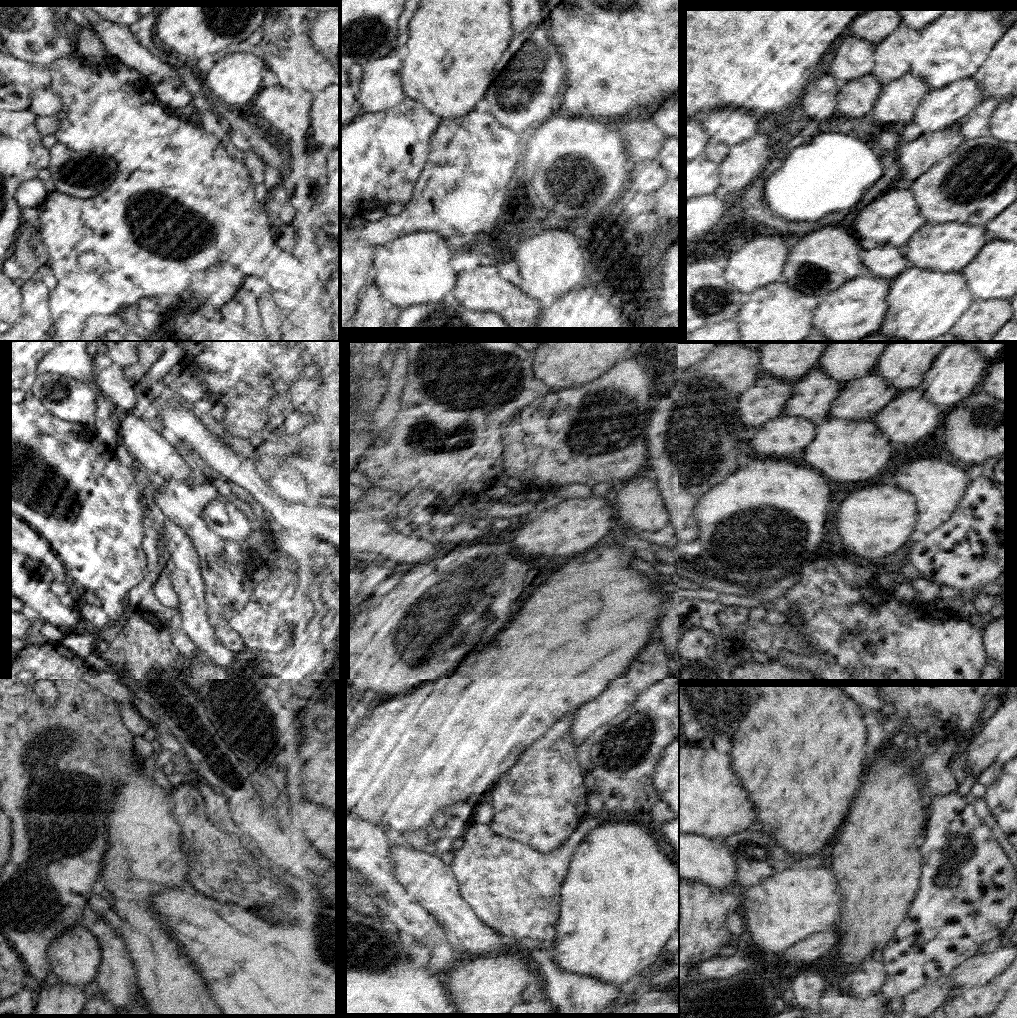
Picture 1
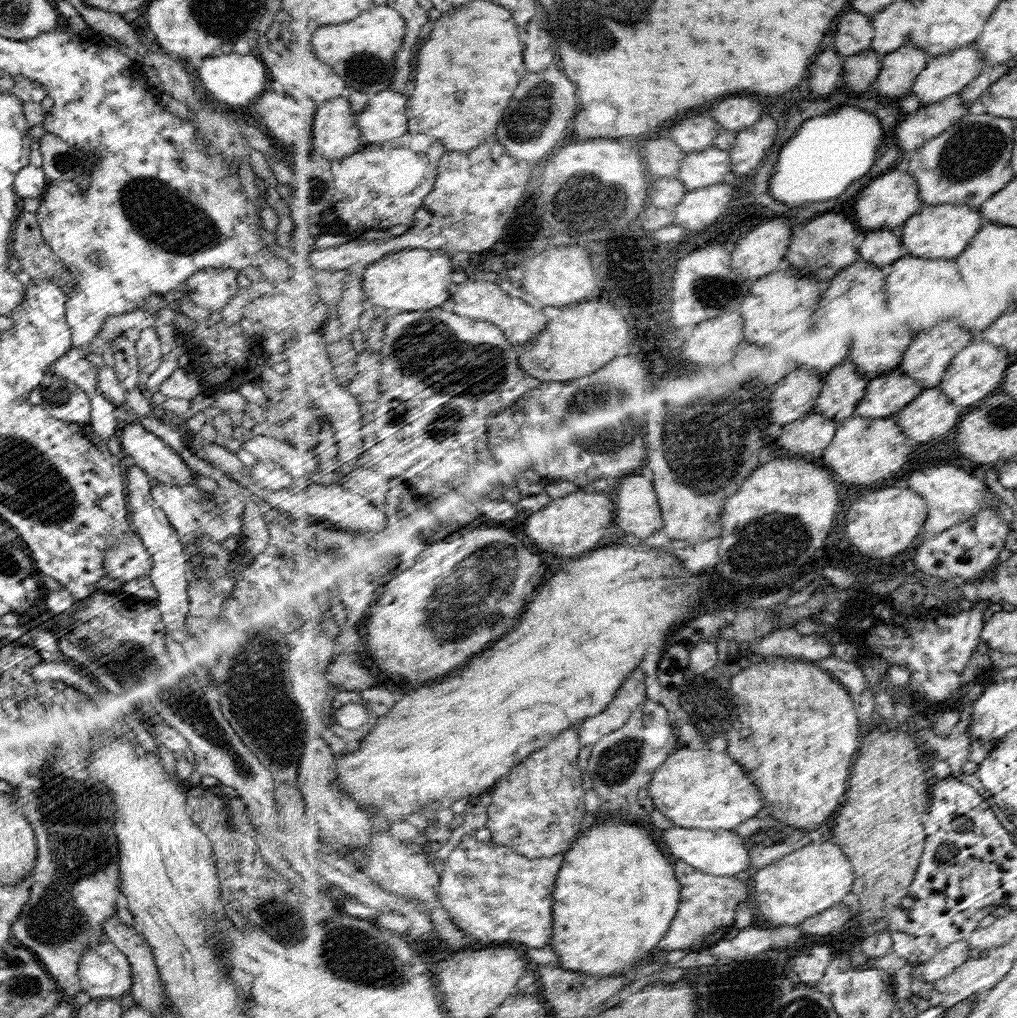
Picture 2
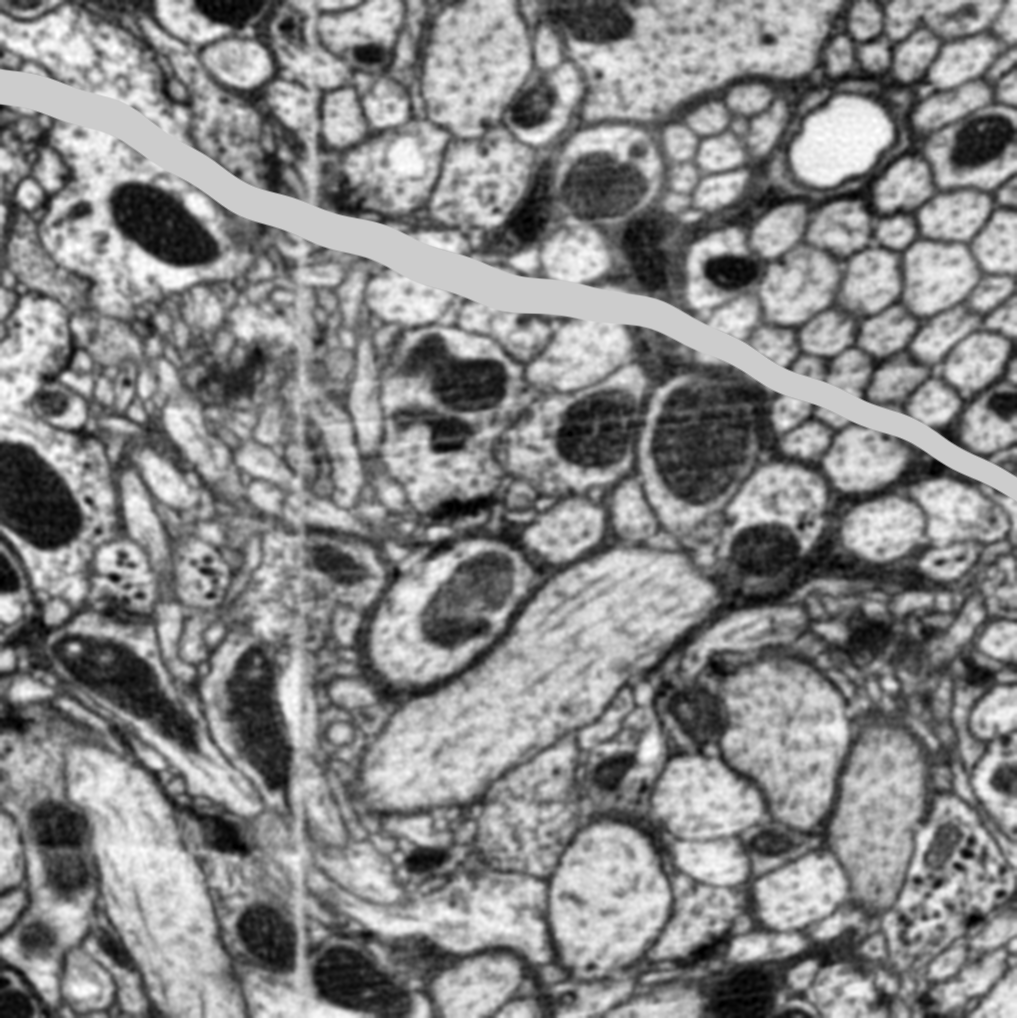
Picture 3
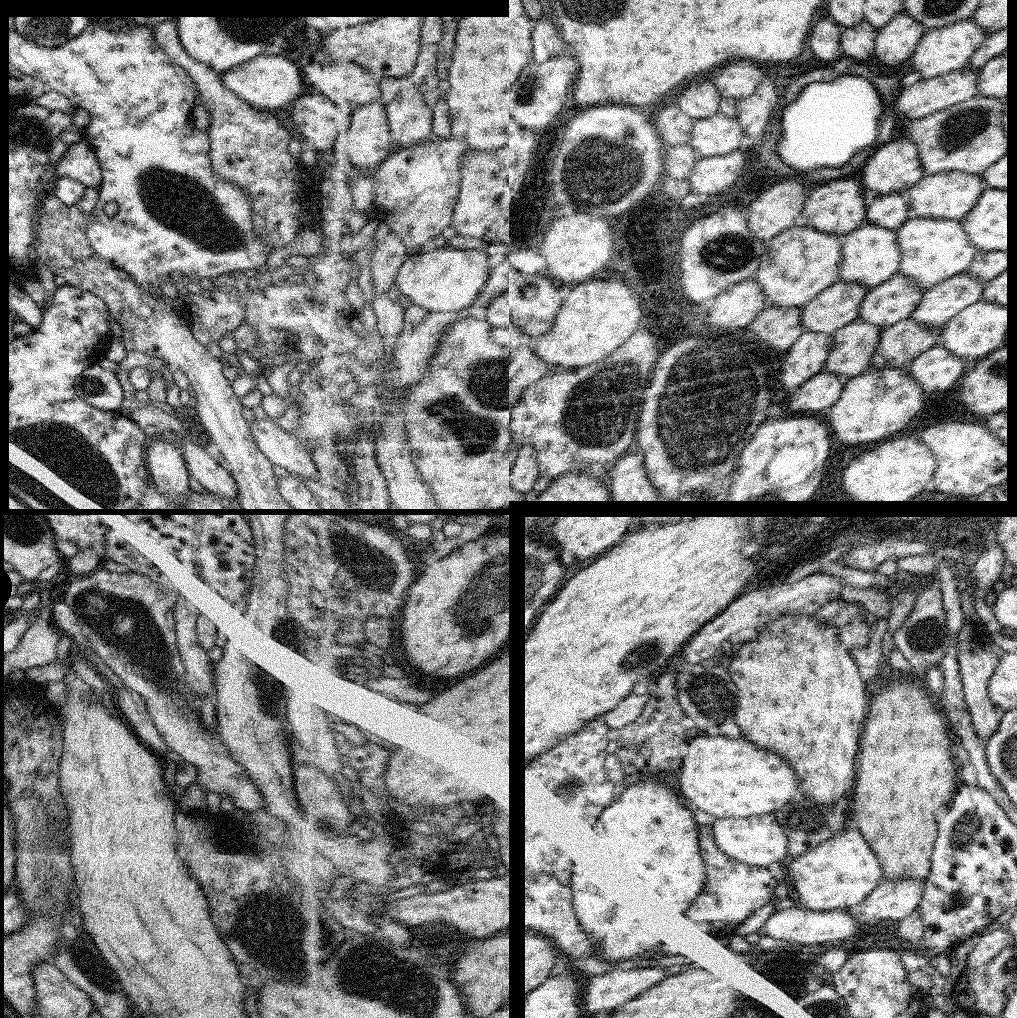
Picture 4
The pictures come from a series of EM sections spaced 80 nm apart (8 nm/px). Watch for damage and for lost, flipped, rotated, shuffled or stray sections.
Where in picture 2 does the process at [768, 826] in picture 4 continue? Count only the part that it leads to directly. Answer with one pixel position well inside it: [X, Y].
[725, 854]

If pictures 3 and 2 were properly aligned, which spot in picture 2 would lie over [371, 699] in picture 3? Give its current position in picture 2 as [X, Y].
[381, 683]

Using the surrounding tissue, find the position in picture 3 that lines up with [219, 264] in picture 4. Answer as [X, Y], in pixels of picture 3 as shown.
[182, 273]

